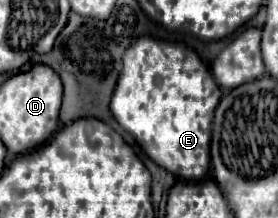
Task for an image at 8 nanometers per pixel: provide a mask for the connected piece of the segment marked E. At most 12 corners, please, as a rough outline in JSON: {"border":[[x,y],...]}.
{"border":[[144,35],[110,101],[152,161],[198,181],[222,91],[194,49]]}

